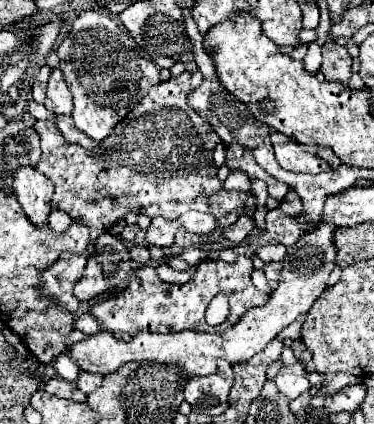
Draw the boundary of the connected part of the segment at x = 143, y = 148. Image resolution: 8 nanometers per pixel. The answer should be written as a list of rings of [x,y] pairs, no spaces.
[[[188,72],[172,76],[166,82],[152,86],[140,104],[116,126],[112,136],[96,150],[86,152],[78,144],[64,140],[52,120],[38,120],[34,130],[42,138],[42,158],[36,164],[44,176],[54,182],[52,208],[64,210],[70,218],[78,218],[89,228],[90,239],[108,230],[128,212],[146,214],[150,218],[178,218],[188,210],[214,214],[216,228],[210,236],[184,234],[186,246],[204,242],[220,242],[222,228],[236,222],[240,216],[252,216],[256,198],[244,192],[228,192],[218,180],[218,168],[212,162],[212,152],[220,138],[188,104],[190,76]]]

